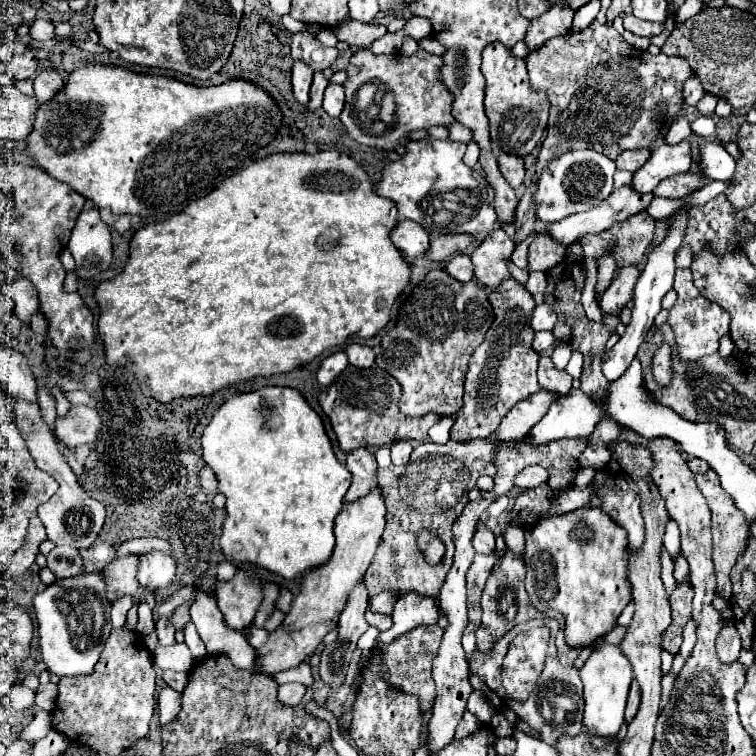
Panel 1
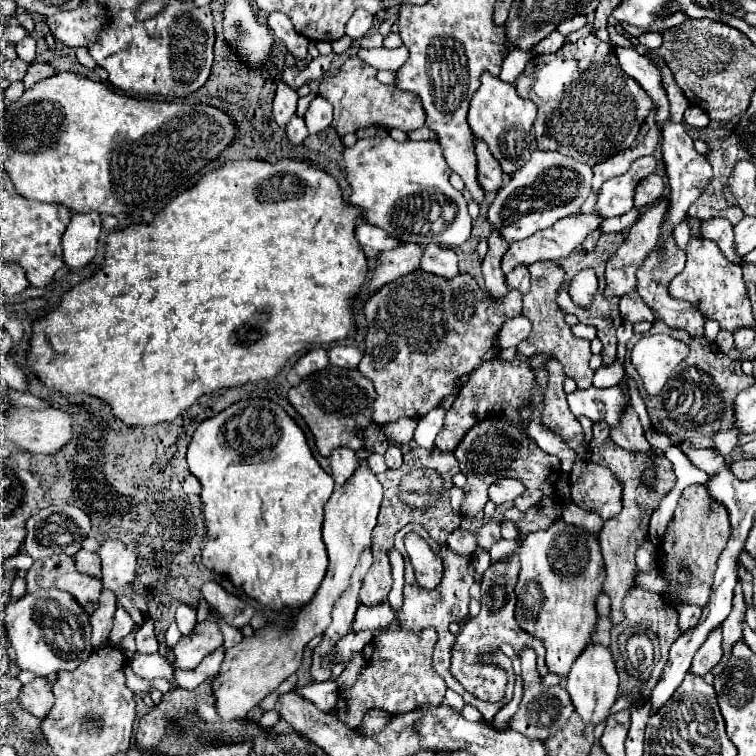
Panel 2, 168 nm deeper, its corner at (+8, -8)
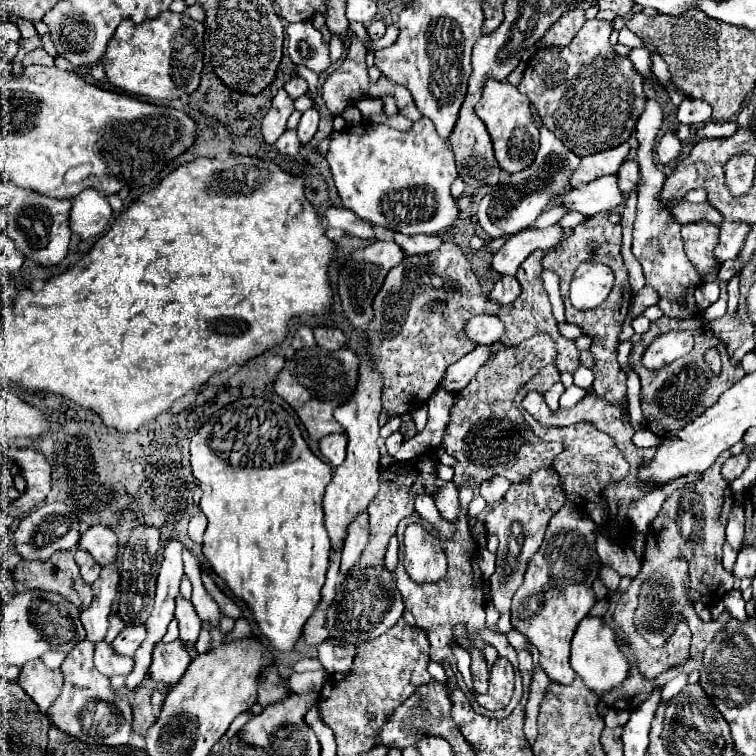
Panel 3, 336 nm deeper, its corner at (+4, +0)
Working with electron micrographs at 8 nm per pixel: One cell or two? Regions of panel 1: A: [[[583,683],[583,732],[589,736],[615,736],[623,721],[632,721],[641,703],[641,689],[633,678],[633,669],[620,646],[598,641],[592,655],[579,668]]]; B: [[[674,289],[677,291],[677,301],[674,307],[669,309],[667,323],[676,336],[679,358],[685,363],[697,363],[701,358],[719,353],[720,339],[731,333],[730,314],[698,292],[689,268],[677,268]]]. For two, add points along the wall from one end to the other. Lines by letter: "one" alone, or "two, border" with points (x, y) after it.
A: two, border (633, 679), (628, 689), (624, 707), (625, 720)
B: one

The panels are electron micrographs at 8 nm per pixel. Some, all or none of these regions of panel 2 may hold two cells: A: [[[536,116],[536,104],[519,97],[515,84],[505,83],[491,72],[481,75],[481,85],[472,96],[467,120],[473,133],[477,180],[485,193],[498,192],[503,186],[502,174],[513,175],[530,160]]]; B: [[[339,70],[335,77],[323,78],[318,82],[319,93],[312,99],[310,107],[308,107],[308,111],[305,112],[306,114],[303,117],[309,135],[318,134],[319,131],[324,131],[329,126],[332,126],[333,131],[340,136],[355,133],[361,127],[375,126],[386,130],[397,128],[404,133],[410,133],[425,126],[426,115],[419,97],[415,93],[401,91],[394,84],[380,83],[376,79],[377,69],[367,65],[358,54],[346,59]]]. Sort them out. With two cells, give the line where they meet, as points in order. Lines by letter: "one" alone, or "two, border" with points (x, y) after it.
A: two, border (473, 136), (481, 138), (487, 144), (489, 152), (503, 172)
B: two, border (318, 94), (332, 107), (331, 125)

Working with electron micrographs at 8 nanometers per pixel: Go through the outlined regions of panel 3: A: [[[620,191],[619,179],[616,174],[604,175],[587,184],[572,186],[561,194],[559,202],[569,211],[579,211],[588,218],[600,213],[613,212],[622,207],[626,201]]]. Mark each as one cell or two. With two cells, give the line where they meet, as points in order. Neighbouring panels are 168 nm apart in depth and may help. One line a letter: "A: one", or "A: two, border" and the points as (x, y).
A: one

